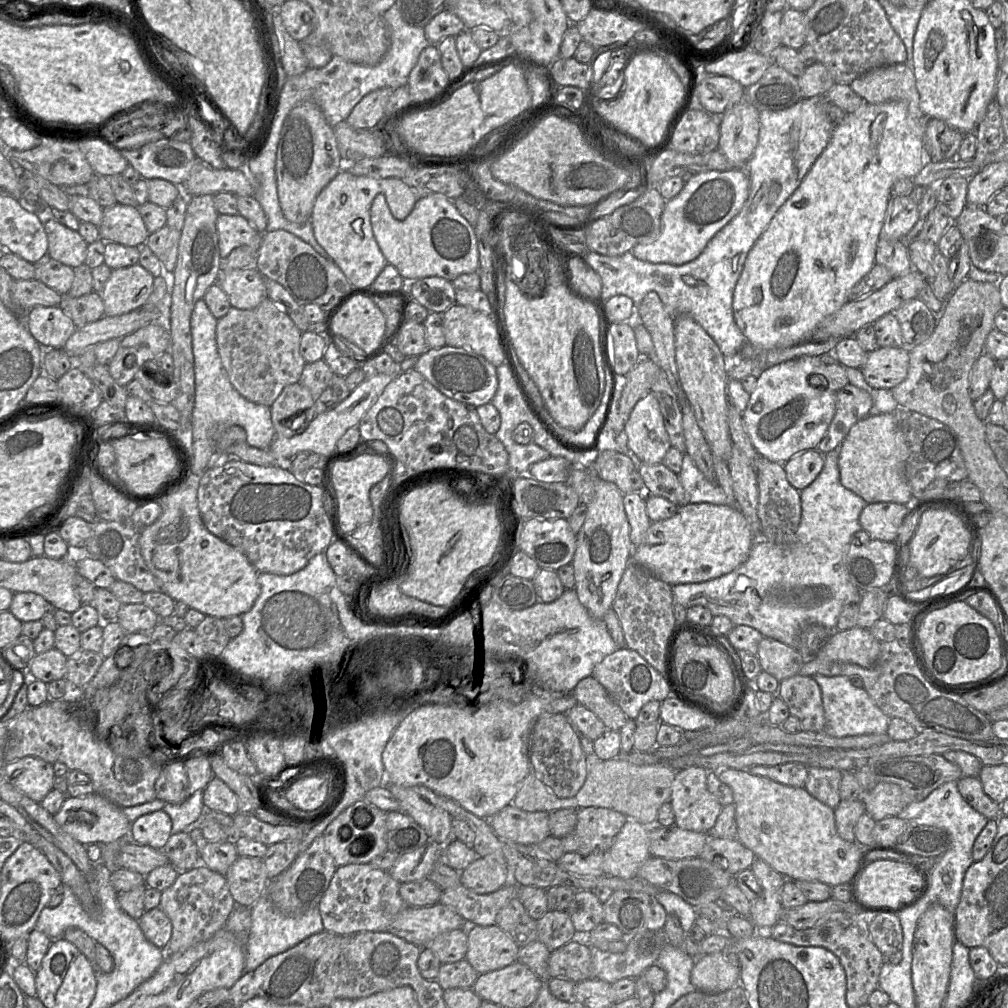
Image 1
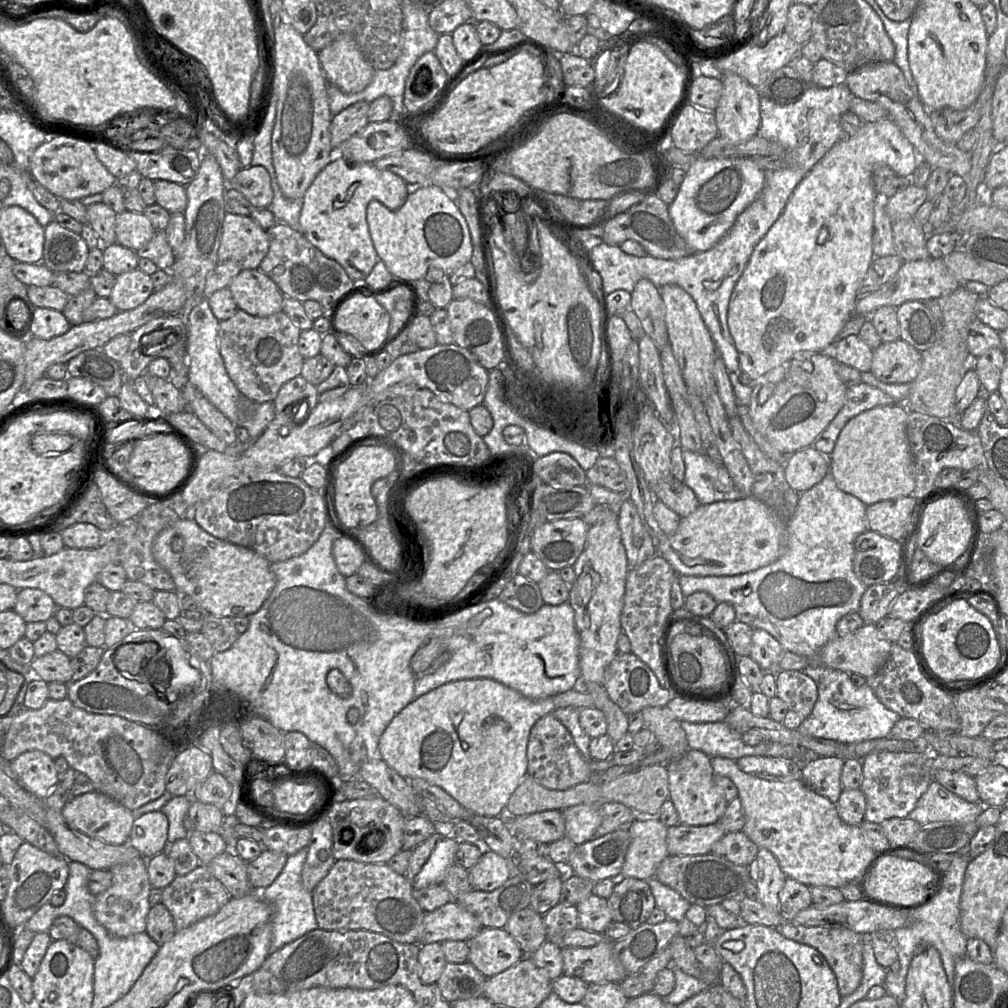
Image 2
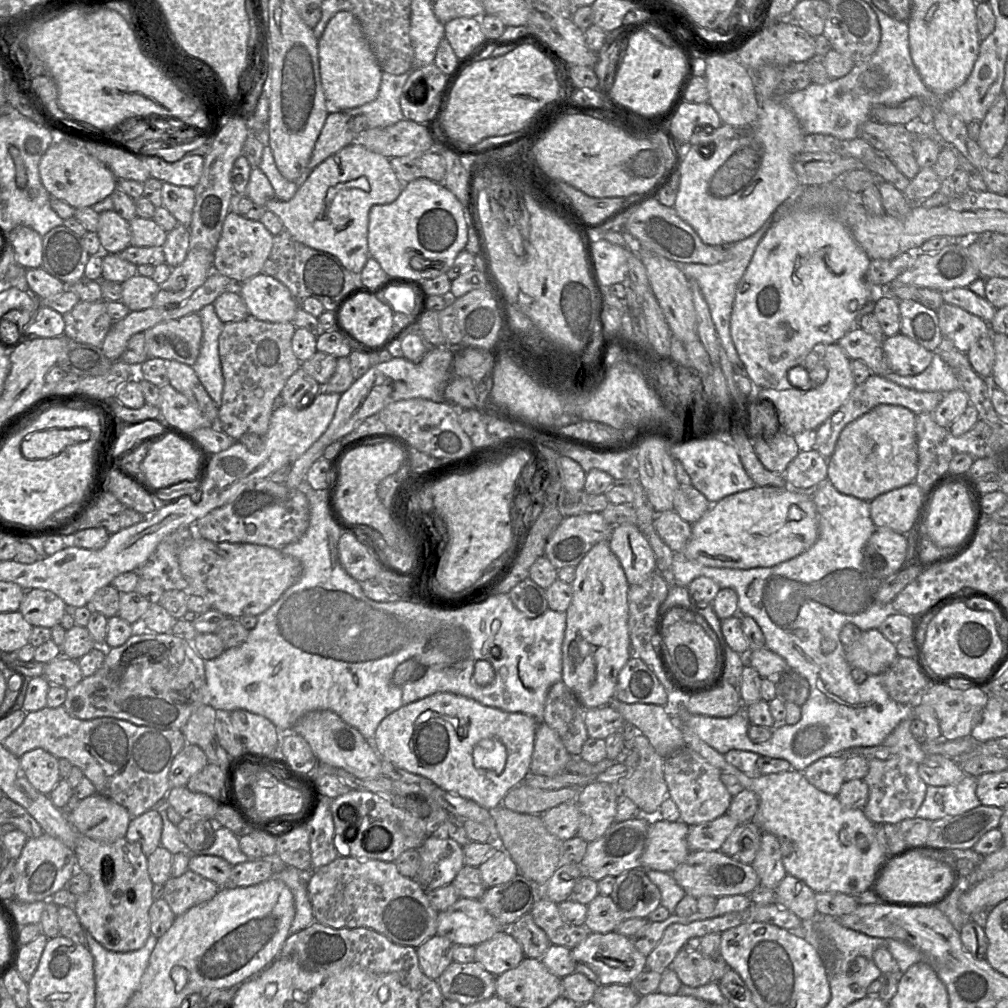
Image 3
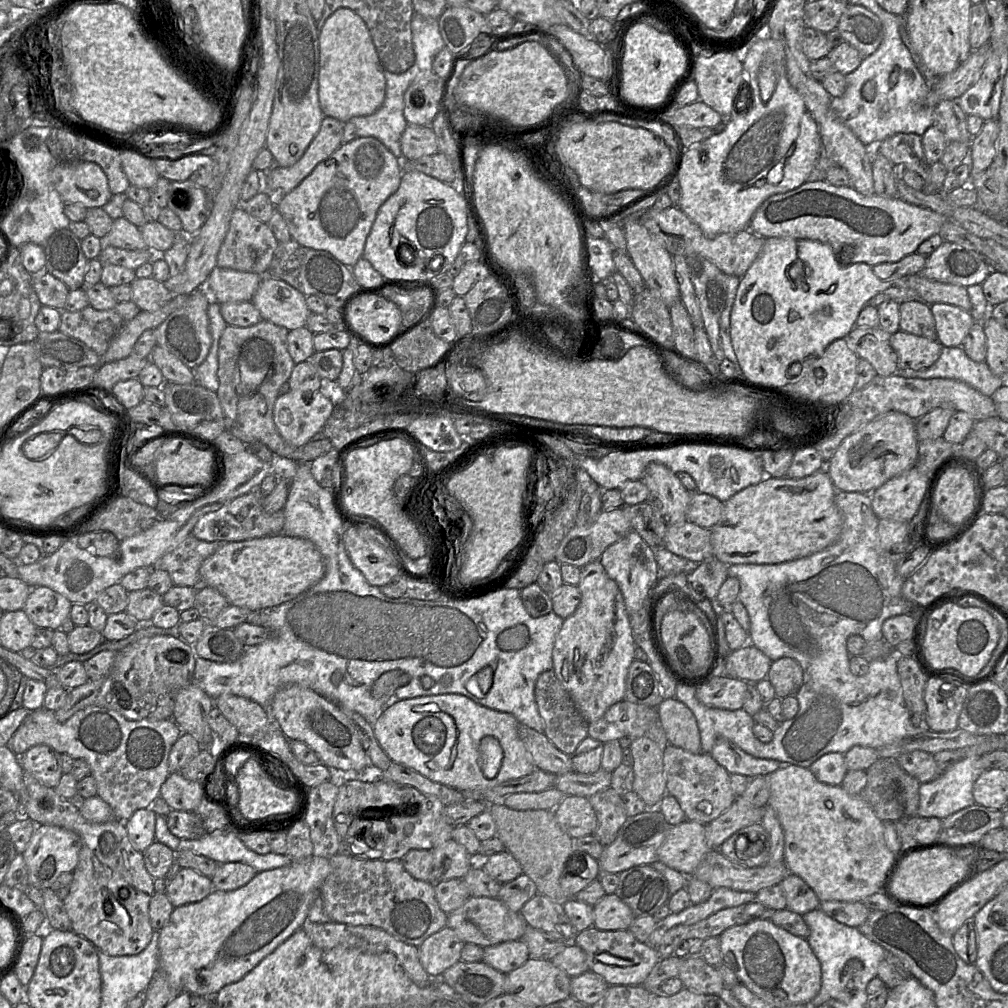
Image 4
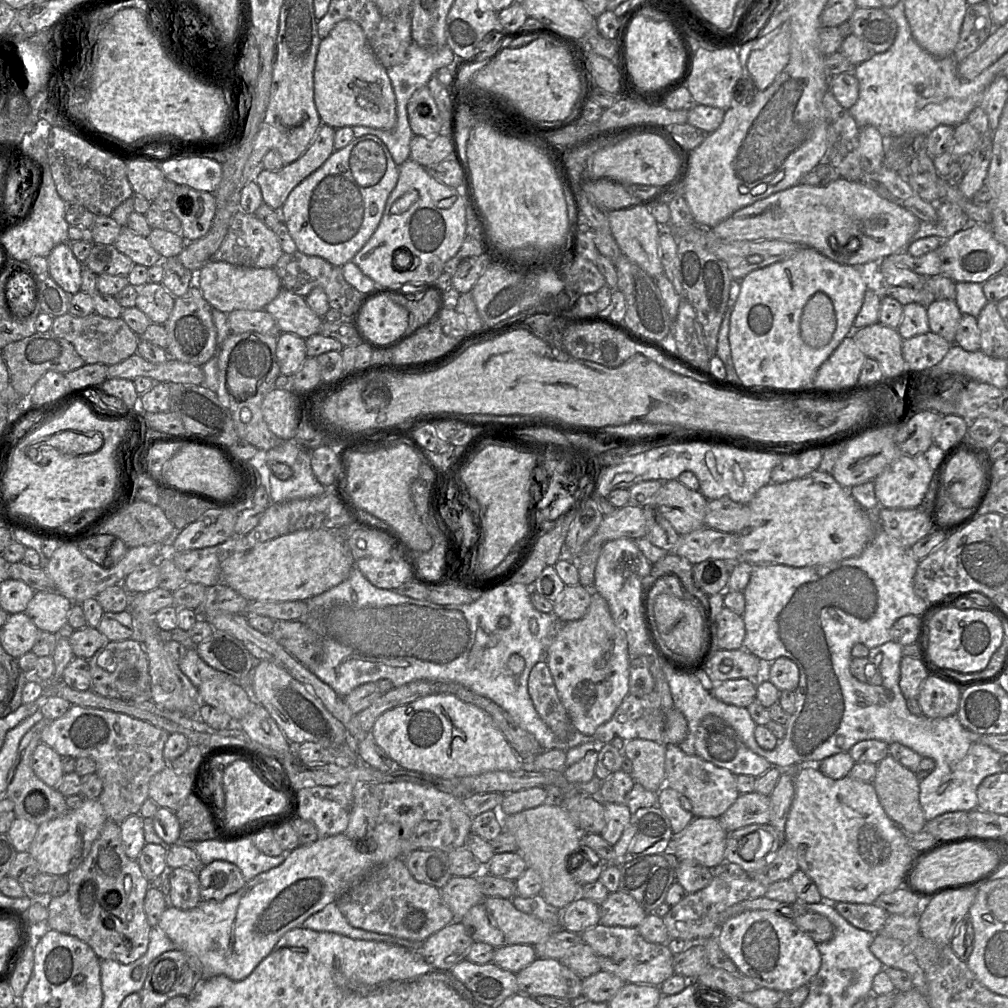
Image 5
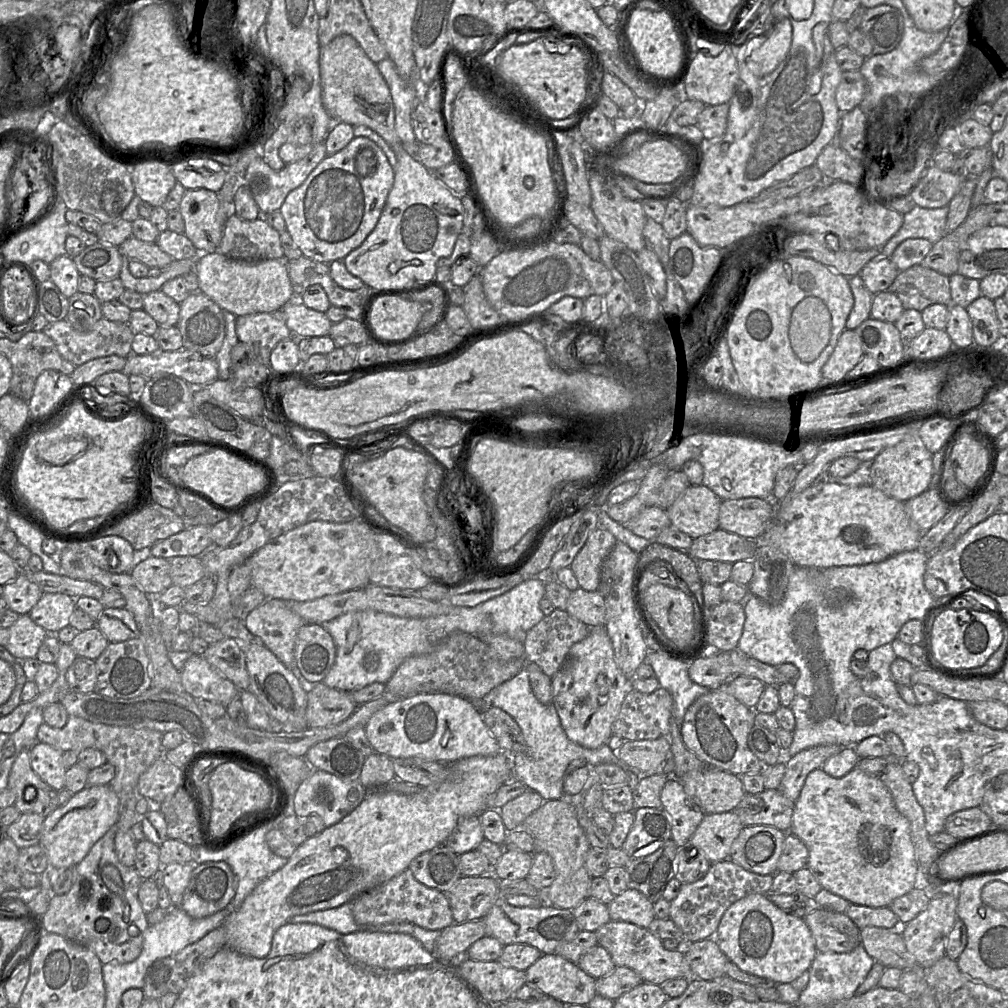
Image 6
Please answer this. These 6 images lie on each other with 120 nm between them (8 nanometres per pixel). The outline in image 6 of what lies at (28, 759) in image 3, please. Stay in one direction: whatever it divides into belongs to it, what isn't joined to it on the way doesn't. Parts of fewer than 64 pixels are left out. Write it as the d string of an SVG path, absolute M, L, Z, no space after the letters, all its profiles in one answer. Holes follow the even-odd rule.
M37 741L29 750L30 765L33 771L56 791L65 788L66 768L63 752Z

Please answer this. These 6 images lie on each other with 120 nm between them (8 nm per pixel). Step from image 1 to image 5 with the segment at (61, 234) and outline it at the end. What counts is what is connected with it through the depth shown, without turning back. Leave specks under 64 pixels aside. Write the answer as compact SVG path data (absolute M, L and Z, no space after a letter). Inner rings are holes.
M61 243L47 257L50 277L69 295L80 291L82 263L71 249L70 243Z

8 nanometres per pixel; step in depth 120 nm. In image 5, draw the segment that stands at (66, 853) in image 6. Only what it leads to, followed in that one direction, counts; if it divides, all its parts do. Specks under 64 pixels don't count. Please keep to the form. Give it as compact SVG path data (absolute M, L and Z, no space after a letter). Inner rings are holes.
M84 799L79 808L68 810L63 815L38 825L28 852L36 860L39 872L61 876L76 869L88 856L107 820L98 799Z

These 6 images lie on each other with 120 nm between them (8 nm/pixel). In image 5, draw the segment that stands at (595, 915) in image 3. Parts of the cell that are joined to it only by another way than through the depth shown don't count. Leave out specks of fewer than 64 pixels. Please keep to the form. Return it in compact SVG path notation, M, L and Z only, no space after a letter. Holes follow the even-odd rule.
M616 891L609 892L607 898L599 904L600 924L605 926L637 927L647 916L639 903L629 894Z

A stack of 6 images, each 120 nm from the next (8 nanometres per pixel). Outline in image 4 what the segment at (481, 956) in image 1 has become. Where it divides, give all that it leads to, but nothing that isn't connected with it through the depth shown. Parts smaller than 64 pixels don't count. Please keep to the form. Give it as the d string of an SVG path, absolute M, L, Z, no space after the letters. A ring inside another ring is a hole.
M522 939L483 949L482 961L505 975L521 967L530 958L528 947Z

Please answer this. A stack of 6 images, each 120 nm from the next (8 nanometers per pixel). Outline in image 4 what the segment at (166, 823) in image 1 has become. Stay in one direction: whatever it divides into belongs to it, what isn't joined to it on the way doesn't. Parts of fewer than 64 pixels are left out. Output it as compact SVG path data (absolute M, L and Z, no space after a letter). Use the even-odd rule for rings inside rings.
M143 808L124 822L128 837L137 851L144 852L155 841L155 821L156 813Z

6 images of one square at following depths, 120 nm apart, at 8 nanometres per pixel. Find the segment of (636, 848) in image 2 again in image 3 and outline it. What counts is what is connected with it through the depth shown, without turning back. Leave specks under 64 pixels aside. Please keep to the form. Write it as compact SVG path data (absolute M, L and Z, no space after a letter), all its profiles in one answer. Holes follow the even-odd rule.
M656 816L651 819L641 857L641 867L672 873L689 855L689 826L682 821L669 822Z

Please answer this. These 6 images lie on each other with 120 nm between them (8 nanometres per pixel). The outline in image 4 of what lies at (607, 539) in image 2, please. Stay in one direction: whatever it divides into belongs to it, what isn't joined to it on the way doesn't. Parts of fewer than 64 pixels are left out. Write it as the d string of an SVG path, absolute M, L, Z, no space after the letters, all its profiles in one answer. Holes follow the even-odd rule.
M595 560L581 568L577 585L581 591L581 601L575 612L564 619L556 636L553 652L553 670L562 687L570 695L587 723L601 718L609 707L624 700L626 677L634 660L636 644L632 637L629 615L623 595L617 583L606 573L600 560Z

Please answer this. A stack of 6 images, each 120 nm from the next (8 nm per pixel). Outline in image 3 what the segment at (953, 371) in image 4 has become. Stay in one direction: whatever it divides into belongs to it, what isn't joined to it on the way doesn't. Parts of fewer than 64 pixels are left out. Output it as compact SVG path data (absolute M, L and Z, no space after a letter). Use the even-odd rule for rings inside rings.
M933 353L931 364L922 373L914 376L901 376L890 372L884 378L909 389L917 391L939 391L948 393L961 389L961 385L950 366Z

